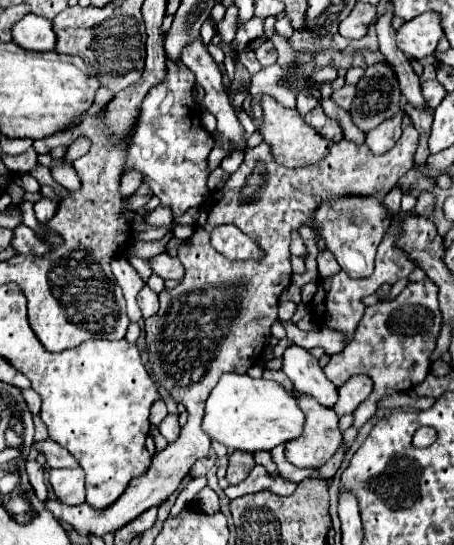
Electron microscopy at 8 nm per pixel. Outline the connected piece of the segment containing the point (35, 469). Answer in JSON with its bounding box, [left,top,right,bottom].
[25,461,47,501]

